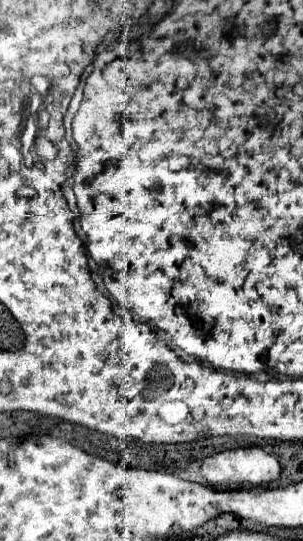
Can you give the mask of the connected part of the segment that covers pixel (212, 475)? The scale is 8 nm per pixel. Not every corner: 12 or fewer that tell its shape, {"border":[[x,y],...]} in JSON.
{"border":[[262,448],[210,456],[208,484],[262,484],[280,464]]}

